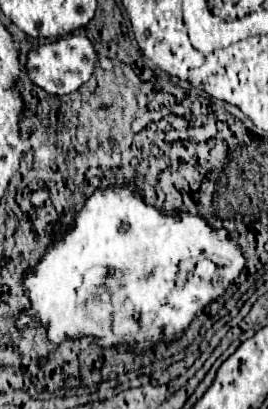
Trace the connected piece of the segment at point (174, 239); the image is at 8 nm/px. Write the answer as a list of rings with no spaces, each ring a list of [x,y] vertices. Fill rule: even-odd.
[[[125,186],[97,190],[87,200],[87,204],[83,206],[83,210],[79,210],[79,212],[67,210],[65,212],[65,218],[63,218],[63,224],[69,224],[71,230],[61,240],[55,240],[53,246],[49,246],[45,250],[45,254],[41,256],[41,262],[33,270],[29,270],[25,274],[25,288],[27,288],[29,300],[31,300],[31,310],[17,316],[17,328],[19,330],[23,326],[35,326],[35,320],[39,320],[43,326],[47,326],[47,334],[49,334],[49,340],[51,342],[61,342],[67,336],[81,338],[83,334],[95,334],[95,336],[99,336],[99,344],[101,346],[119,346],[119,348],[125,348],[127,344],[135,344],[135,348],[145,350],[145,348],[149,348],[157,340],[167,340],[167,338],[179,336],[189,326],[189,322],[195,318],[195,314],[201,312],[211,300],[215,300],[217,296],[221,296],[225,292],[225,288],[229,286],[229,282],[245,266],[245,258],[241,256],[241,252],[235,246],[235,242],[227,236],[227,230],[211,230],[205,220],[201,220],[199,216],[191,216],[191,214],[183,214],[183,216],[175,216],[175,218],[163,216],[159,210],[147,206],[137,194],[129,192]],[[123,222],[129,224],[127,230],[121,230],[121,224]]]

